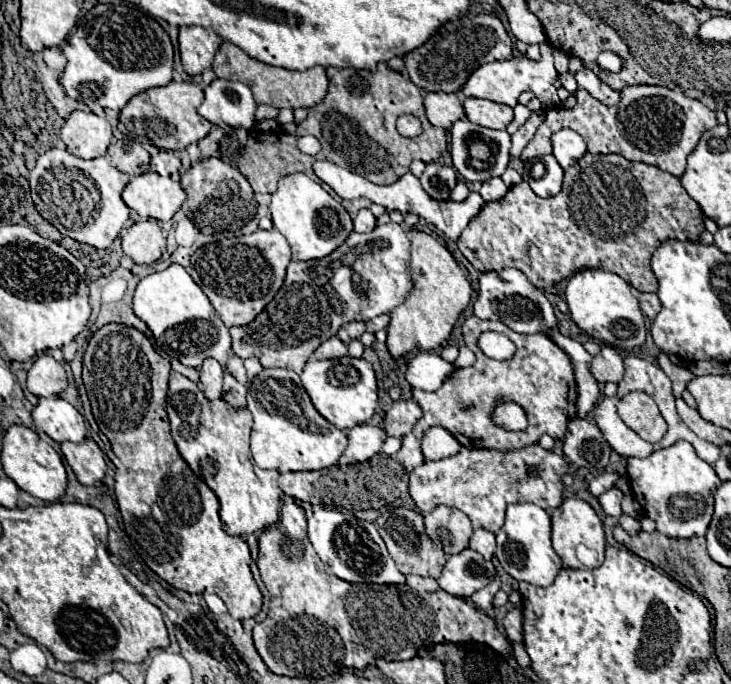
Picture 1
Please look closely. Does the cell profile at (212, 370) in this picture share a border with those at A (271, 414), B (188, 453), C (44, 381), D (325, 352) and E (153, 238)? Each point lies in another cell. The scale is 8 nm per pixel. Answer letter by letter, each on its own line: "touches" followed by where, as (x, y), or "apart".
A: apart
B: touches (205, 395)
C: apart
D: apart
E: apart

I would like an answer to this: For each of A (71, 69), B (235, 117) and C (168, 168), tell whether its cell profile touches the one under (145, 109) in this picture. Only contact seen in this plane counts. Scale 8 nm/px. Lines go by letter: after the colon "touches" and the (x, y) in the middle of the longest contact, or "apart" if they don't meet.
A: touches (143, 91)
B: touches (200, 105)
C: touches (156, 145)

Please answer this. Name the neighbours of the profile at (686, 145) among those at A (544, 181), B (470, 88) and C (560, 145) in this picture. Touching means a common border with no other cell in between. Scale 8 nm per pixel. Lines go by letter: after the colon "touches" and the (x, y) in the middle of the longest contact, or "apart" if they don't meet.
A: touches (537, 157)
B: touches (552, 107)
C: touches (574, 131)

